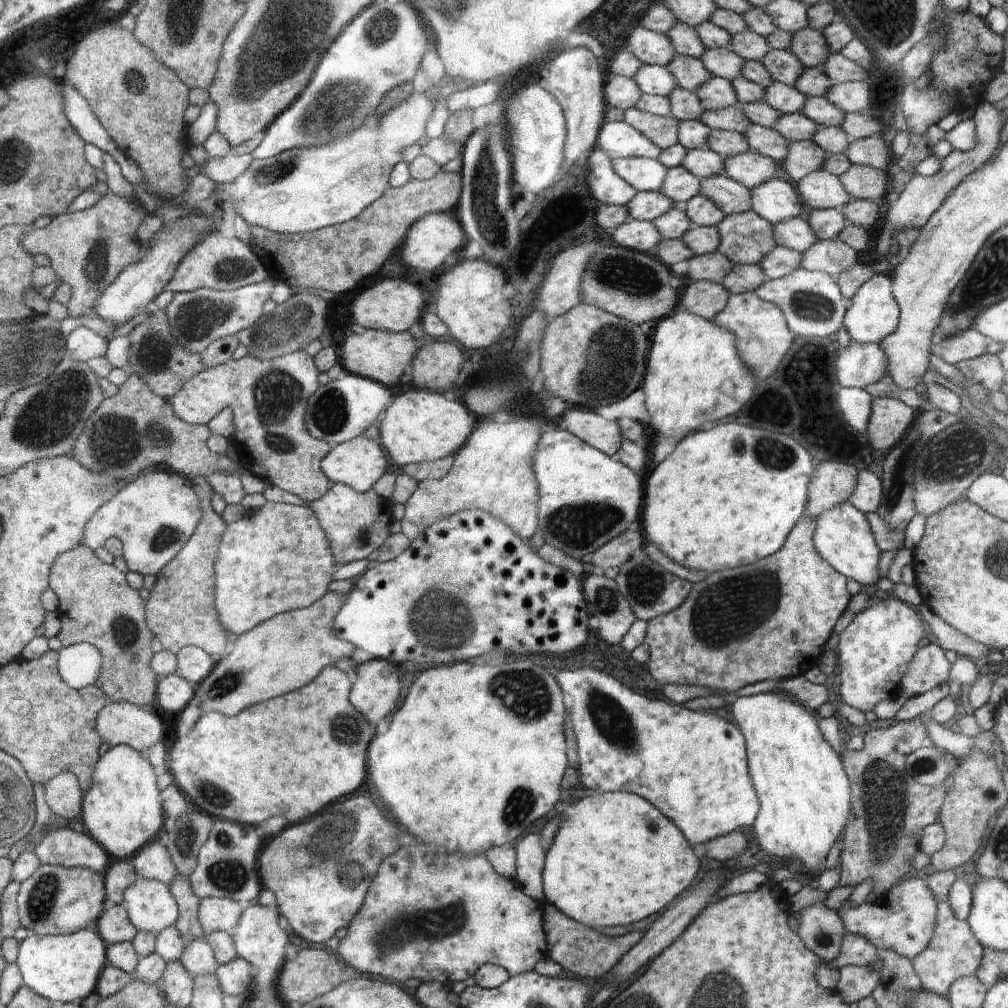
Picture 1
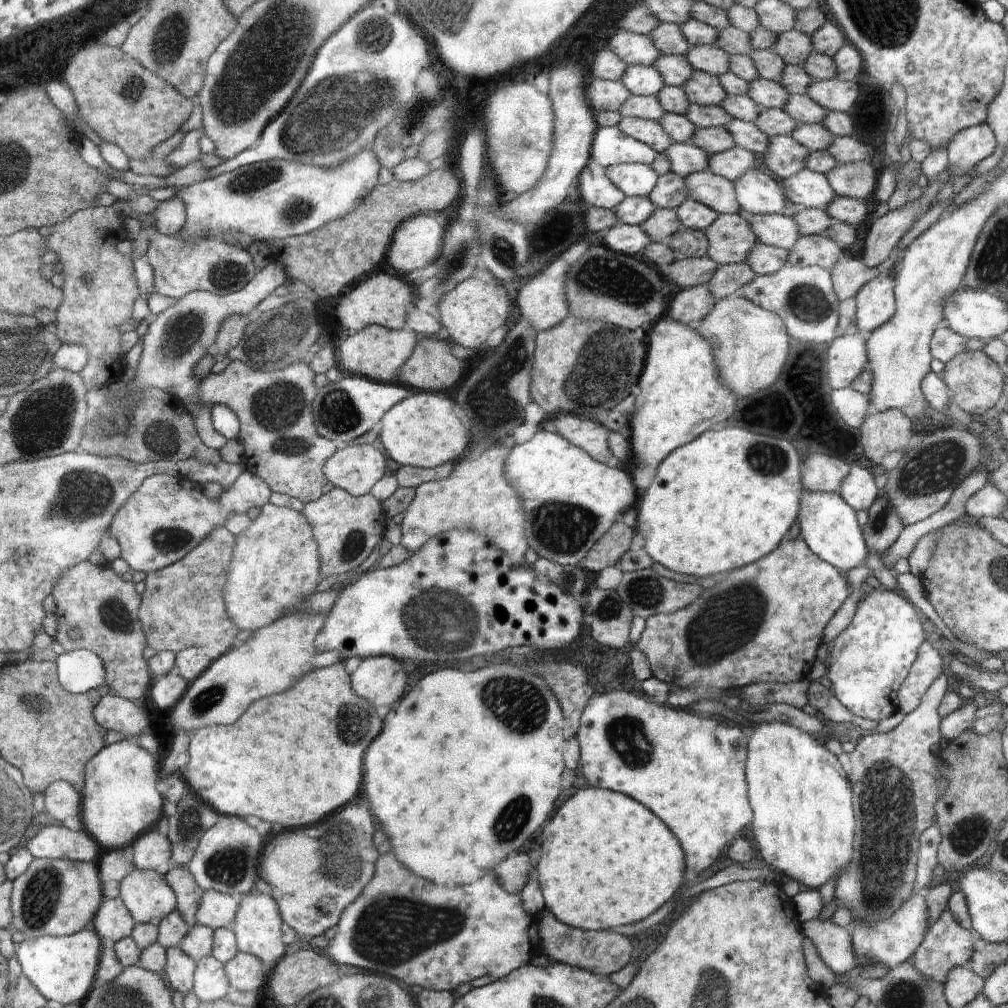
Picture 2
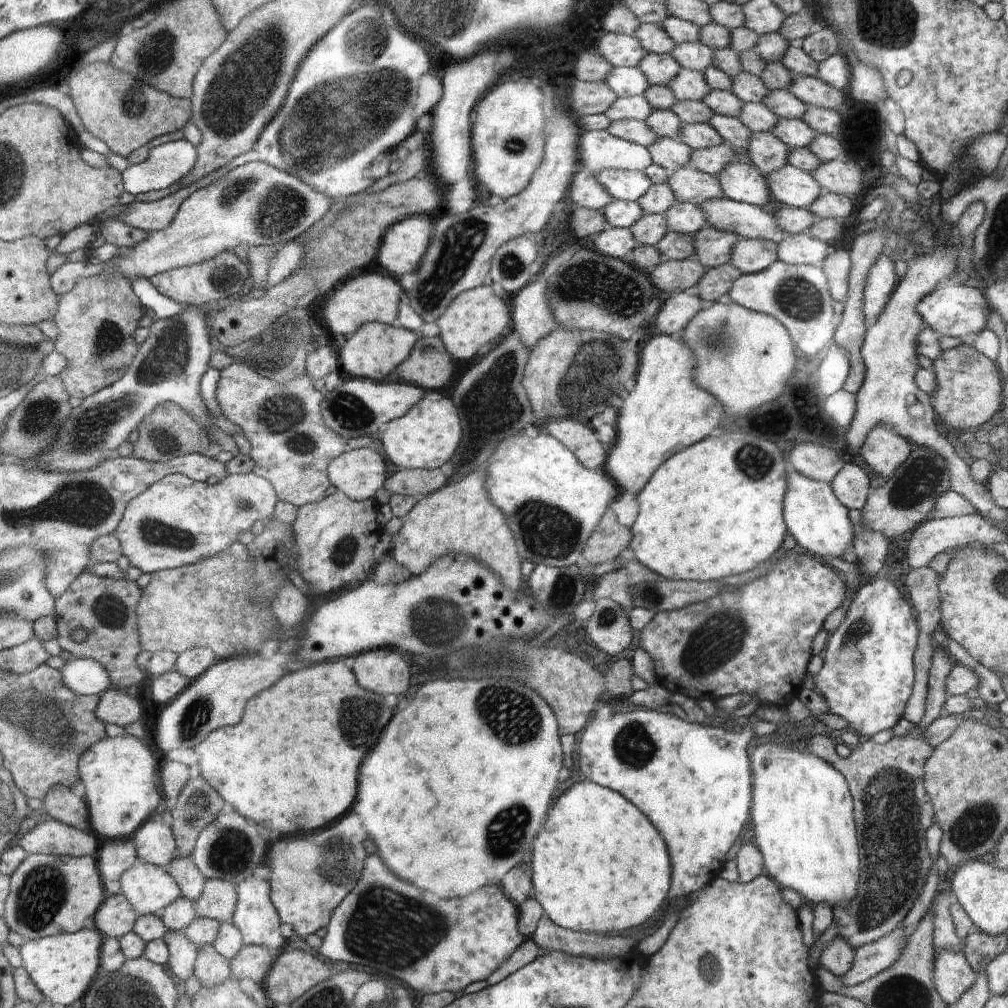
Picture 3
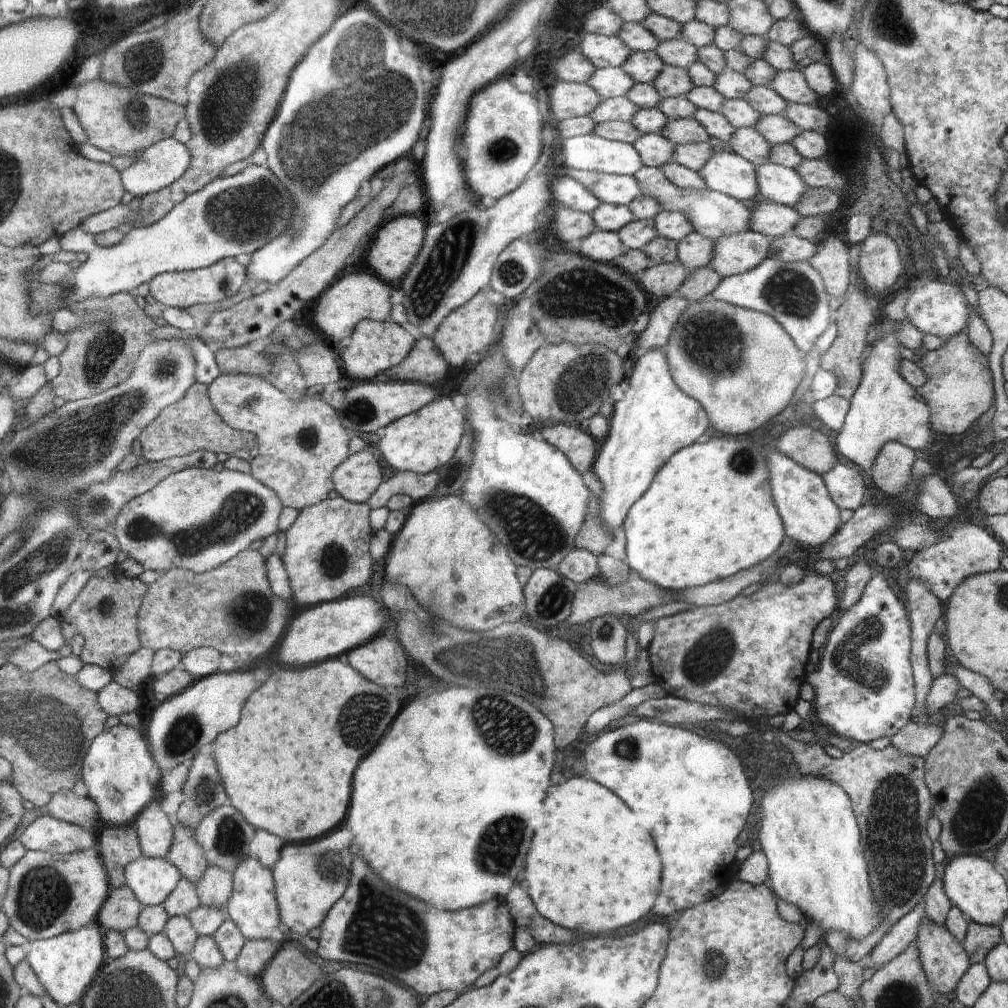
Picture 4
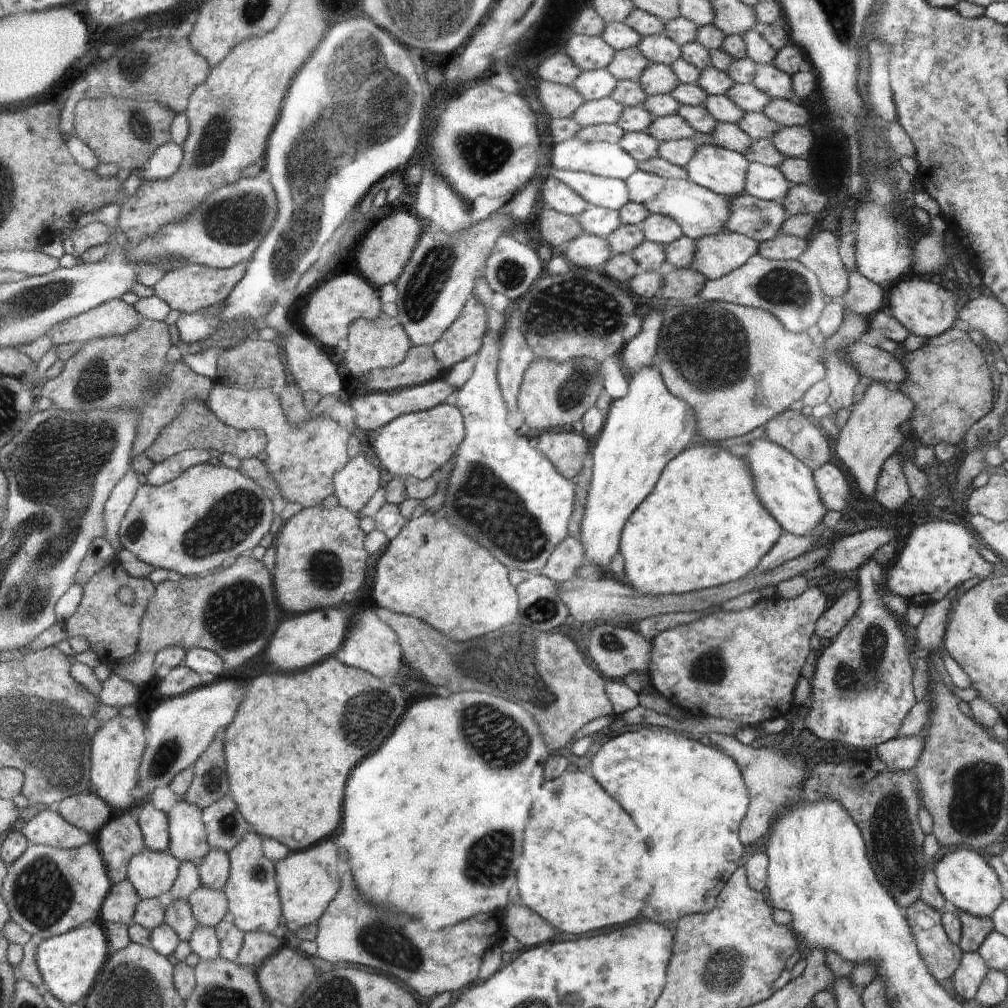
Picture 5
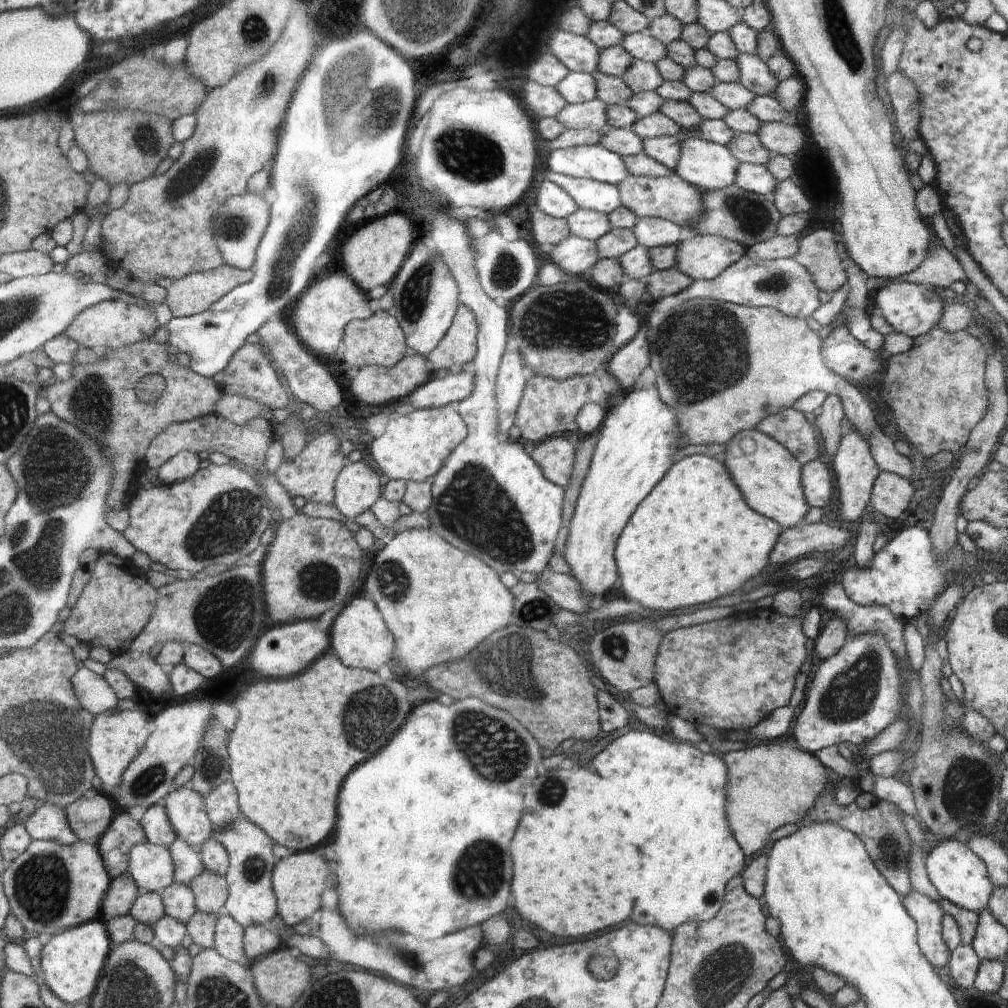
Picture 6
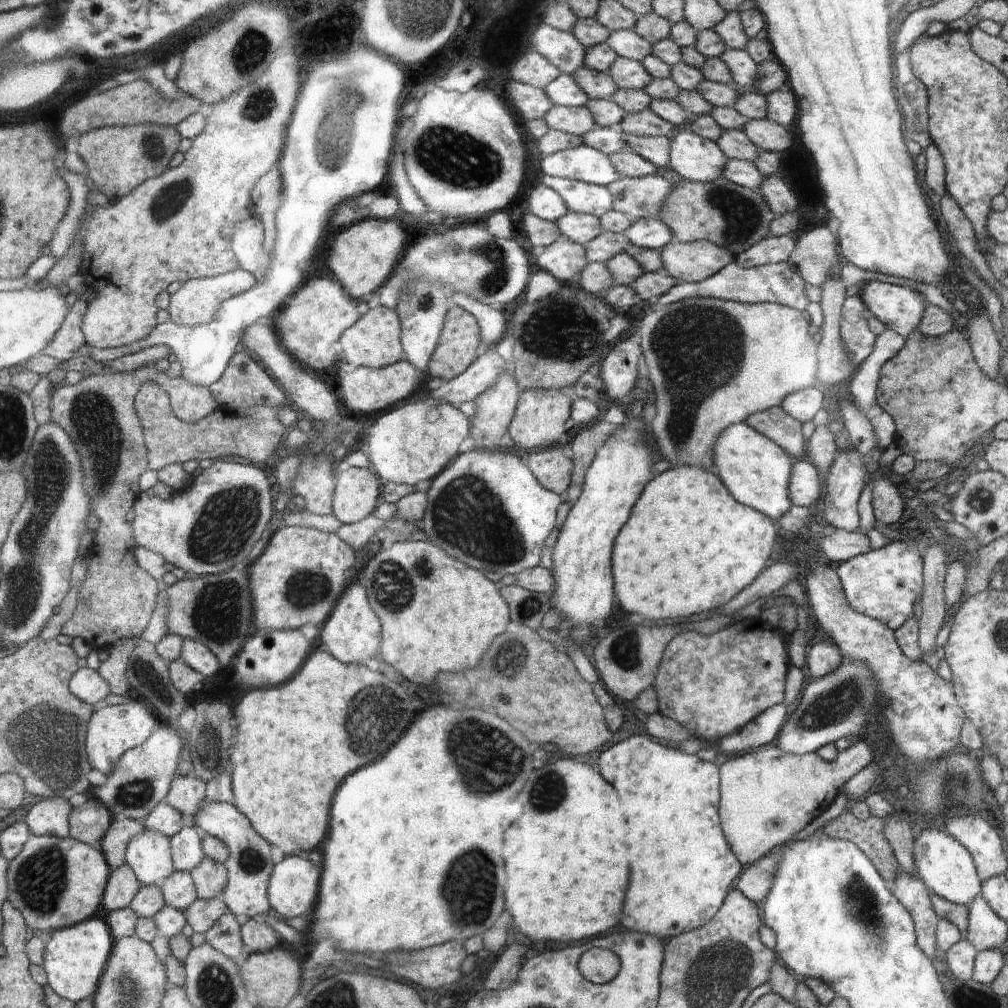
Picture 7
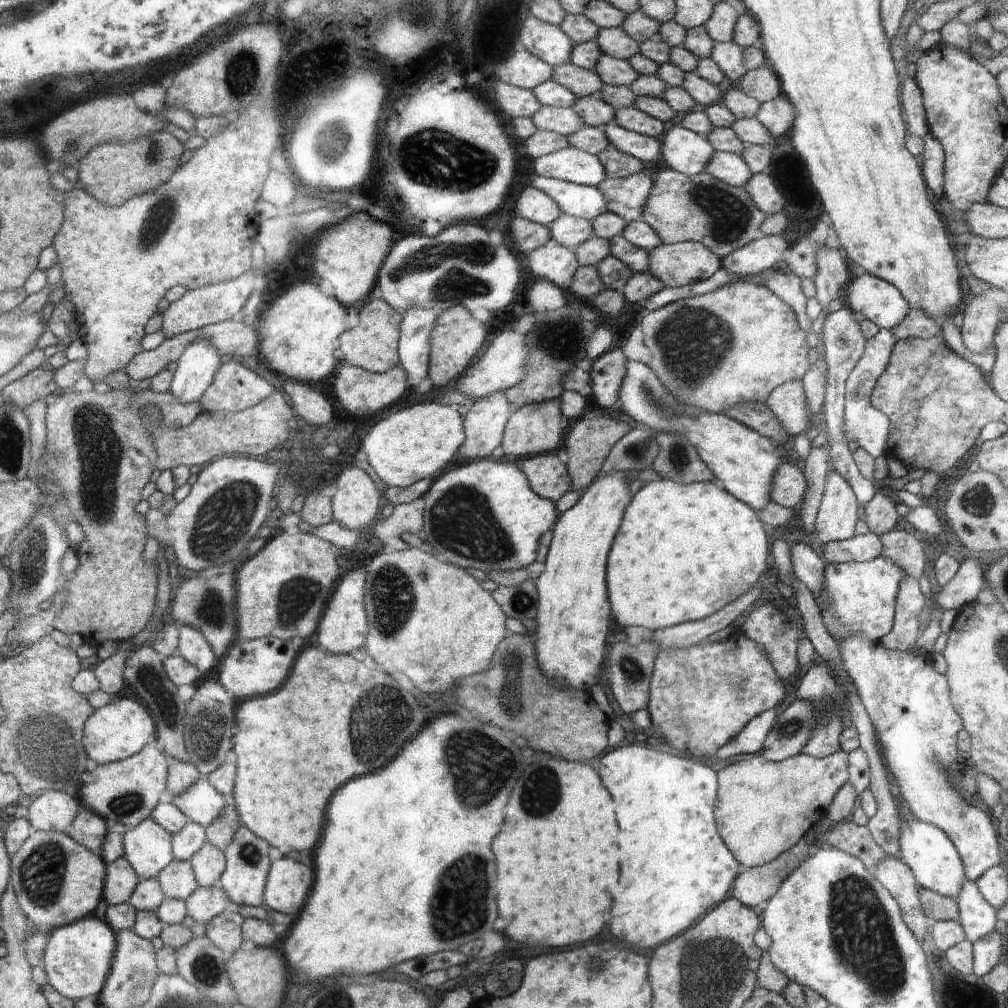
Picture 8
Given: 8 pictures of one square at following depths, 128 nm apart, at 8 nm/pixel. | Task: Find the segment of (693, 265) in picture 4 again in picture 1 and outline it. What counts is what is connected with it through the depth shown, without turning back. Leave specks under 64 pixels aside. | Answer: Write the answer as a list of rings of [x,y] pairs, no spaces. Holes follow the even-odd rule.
[[[754,211],[745,213],[732,213],[725,216],[722,222],[716,227],[720,235],[717,251],[726,255],[733,264],[758,265],[762,257],[775,247],[775,240],[772,230],[773,224],[760,218]]]

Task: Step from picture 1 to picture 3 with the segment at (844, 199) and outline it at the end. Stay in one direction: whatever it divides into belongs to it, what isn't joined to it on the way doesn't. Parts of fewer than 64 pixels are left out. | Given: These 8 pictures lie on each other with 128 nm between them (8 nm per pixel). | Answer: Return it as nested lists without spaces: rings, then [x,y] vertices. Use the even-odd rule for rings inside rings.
[[[788,164],[767,174],[766,179],[772,200],[782,205],[806,209],[822,192],[809,172]]]

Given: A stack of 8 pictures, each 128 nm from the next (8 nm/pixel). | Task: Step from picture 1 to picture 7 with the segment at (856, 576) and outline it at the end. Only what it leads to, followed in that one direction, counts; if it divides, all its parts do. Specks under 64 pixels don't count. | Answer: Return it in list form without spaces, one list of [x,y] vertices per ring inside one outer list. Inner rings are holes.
[[[746,422],[727,426],[719,437],[716,437],[713,461],[724,486],[740,503],[752,506],[773,521],[778,520],[792,505],[787,494],[790,493],[791,470],[794,464],[790,462],[787,451],[772,439],[749,427]]]

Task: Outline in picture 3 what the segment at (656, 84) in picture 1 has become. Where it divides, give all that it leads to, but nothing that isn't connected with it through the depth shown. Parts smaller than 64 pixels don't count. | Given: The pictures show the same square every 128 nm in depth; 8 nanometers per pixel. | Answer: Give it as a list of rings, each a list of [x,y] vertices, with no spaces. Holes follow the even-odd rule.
[[[614,67],[608,72],[604,83],[617,97],[642,95],[650,85],[638,67]]]

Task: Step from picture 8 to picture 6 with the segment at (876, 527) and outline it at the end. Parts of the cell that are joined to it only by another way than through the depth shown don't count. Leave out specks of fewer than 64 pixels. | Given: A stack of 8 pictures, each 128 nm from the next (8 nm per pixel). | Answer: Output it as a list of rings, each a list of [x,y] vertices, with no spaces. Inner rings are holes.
[[[879,471],[878,480],[871,492],[870,508],[888,518],[898,518],[908,508],[914,488],[908,480],[896,473]]]

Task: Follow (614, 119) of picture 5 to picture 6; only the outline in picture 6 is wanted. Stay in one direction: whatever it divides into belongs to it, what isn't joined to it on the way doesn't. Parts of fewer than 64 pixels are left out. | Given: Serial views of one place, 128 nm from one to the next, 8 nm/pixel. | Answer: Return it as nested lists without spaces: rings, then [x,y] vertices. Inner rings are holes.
[[[594,98],[588,102],[568,104],[556,120],[566,126],[566,129],[602,130],[607,125],[608,104],[604,104],[600,98]]]

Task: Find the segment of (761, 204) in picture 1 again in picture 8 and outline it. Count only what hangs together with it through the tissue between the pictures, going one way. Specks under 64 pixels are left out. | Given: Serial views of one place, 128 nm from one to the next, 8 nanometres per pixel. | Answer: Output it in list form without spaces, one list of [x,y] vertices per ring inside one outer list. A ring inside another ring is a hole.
[[[681,124],[665,132],[661,142],[664,162],[675,171],[692,176],[706,170],[712,153],[716,151],[706,136]]]

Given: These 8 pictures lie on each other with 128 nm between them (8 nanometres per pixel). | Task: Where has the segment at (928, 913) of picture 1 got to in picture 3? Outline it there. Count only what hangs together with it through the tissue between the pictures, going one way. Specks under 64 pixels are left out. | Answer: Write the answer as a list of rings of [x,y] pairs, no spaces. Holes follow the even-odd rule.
[[[900,924],[886,937],[855,951],[854,966],[841,976],[841,984],[844,987],[856,986],[891,967],[907,941],[908,935],[905,934],[905,930],[903,924]]]

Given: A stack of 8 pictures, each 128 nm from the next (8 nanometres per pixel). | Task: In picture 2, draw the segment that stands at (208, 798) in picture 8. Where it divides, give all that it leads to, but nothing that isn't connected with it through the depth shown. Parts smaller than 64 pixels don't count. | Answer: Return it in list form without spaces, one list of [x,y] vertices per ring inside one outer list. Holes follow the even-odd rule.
[[[250,891],[242,896],[242,904],[235,922],[234,929],[239,938],[241,952],[256,955],[264,964],[274,966],[282,960],[286,948],[282,944],[282,919],[276,901],[264,893]]]

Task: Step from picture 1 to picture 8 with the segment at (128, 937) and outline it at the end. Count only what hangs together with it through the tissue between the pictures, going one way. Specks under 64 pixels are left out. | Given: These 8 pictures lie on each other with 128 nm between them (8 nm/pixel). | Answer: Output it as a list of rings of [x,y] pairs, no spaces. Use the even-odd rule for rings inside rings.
[[[124,856],[108,865],[104,899],[111,905],[131,902],[142,878],[135,866]]]

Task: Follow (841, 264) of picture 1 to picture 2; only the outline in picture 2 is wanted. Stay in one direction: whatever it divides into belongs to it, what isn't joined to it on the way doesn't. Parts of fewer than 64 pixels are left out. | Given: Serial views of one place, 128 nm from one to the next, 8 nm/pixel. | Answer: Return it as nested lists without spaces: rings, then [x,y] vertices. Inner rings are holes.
[[[822,235],[799,236],[789,250],[787,262],[795,267],[818,265],[828,269],[844,255],[844,249]]]

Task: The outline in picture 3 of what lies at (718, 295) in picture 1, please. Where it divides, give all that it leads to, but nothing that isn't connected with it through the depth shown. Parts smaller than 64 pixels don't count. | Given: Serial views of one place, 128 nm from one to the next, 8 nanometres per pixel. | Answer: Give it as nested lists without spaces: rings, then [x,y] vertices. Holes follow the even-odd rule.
[[[696,288],[670,295],[656,315],[656,328],[663,335],[679,336],[686,329],[691,318],[703,308]]]

